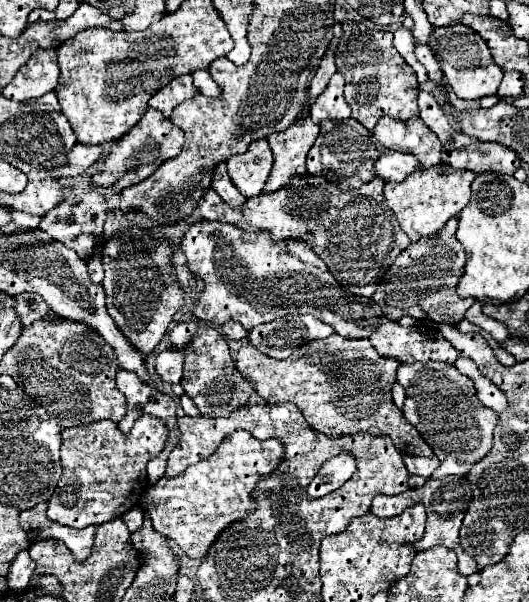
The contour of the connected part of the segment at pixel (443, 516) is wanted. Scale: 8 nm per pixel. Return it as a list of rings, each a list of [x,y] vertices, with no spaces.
[[[445,477],[445,479],[429,479],[429,483],[425,483],[423,487],[419,489],[409,489],[401,495],[395,495],[395,497],[377,497],[373,499],[373,507],[371,507],[371,513],[375,517],[395,517],[395,515],[401,515],[405,509],[417,505],[417,503],[423,503],[425,511],[427,511],[427,529],[425,529],[425,535],[411,543],[411,547],[415,551],[423,551],[423,549],[429,549],[433,545],[445,545],[447,549],[453,549],[459,557],[459,571],[461,575],[469,577],[477,571],[477,563],[473,557],[469,557],[461,545],[459,545],[459,527],[461,527],[461,521],[463,521],[463,515],[469,507],[469,501],[471,501],[471,487],[467,483],[465,477]]]

